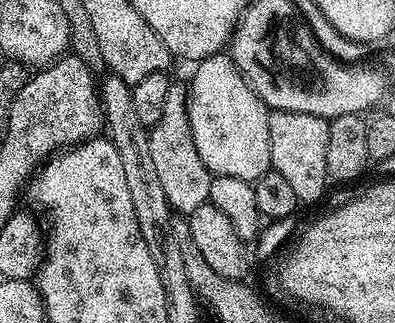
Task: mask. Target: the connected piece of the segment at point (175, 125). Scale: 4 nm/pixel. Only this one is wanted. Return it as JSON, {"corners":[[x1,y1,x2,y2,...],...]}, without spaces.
{"corners":[[170,84,160,119,149,126,148,132,148,148,152,151,152,160,164,187,164,195,168,195,171,210,178,215,189,215,196,211,196,207,207,204,212,175,208,167,204,167,204,159,200,159,200,151,196,151,196,143,192,139,192,127,188,119,188,89,185,84]]}

